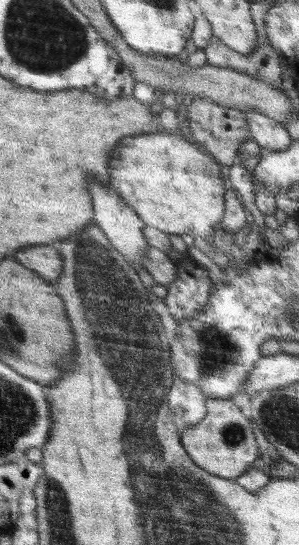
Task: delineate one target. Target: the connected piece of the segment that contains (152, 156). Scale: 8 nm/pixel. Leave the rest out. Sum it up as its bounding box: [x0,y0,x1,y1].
[113,130,225,238]

